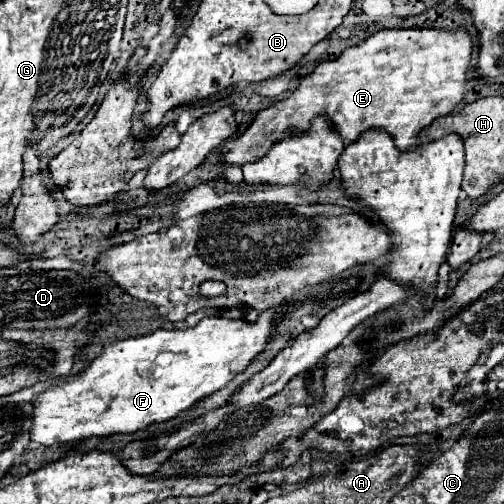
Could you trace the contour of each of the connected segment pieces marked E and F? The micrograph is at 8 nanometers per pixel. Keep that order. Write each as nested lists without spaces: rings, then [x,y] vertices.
[[[382,29],[368,37],[364,43],[346,49],[338,59],[320,63],[310,75],[302,77],[296,91],[276,101],[272,107],[260,111],[250,127],[236,141],[226,141],[218,153],[220,163],[224,165],[246,165],[258,161],[268,153],[270,145],[274,145],[286,133],[302,133],[308,131],[312,119],[318,115],[326,115],[326,121],[334,125],[332,129],[344,139],[344,143],[354,143],[368,129],[384,129],[394,137],[394,143],[400,151],[412,147],[418,139],[418,133],[426,129],[436,117],[444,117],[462,107],[466,71],[472,59],[472,41],[464,29],[458,31],[440,31],[440,29]]]
[[[274,309],[260,313],[256,323],[246,323],[244,319],[230,321],[224,317],[204,317],[196,327],[174,331],[158,329],[144,337],[112,343],[80,375],[62,385],[50,387],[32,399],[34,409],[30,441],[50,447],[54,443],[70,443],[88,437],[134,433],[146,429],[152,423],[164,423],[174,419],[178,413],[190,409],[196,401],[228,385],[238,373],[242,373],[254,361],[254,357],[258,357],[264,351],[268,343],[266,339],[274,329],[272,313]]]

